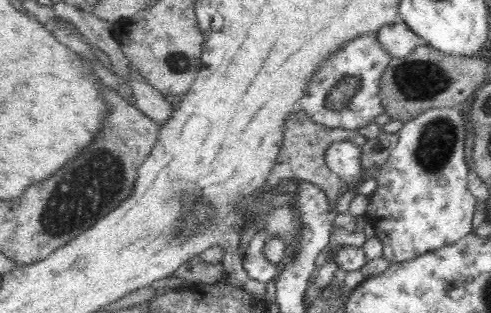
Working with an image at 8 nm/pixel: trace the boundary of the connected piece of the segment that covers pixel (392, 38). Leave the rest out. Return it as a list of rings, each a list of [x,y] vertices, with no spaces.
[[[403,21],[380,27],[376,32],[377,40],[381,48],[391,56],[391,58],[404,58],[411,55],[417,46],[425,46],[423,38],[413,33],[409,26]]]

